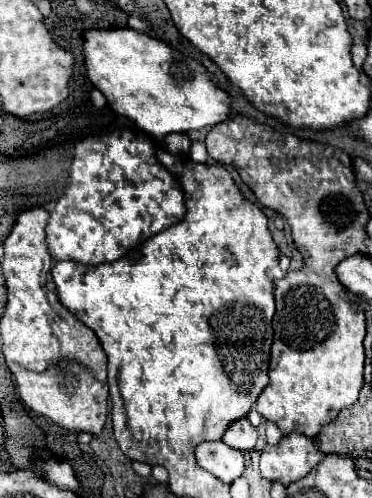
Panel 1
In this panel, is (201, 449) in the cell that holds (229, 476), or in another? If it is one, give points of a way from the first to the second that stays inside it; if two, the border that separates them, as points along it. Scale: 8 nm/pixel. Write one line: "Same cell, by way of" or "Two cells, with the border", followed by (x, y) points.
Same cell, by way of (213, 464)

